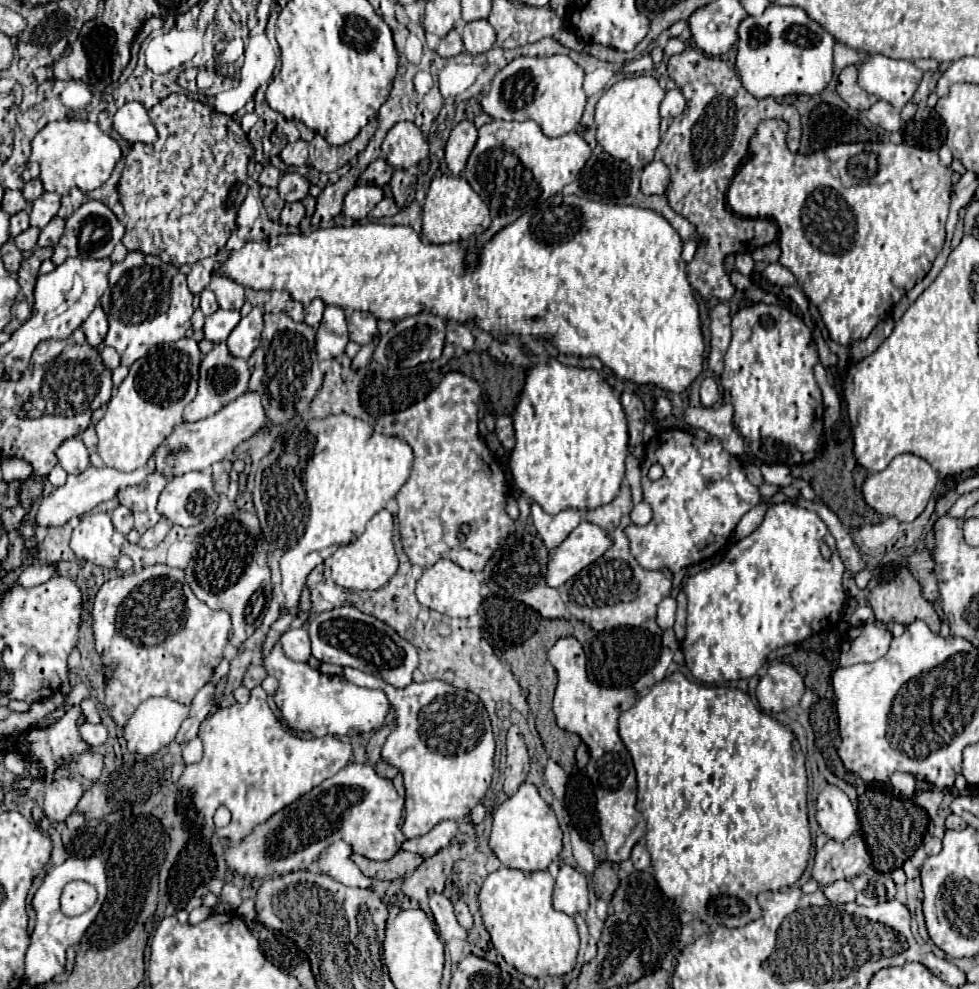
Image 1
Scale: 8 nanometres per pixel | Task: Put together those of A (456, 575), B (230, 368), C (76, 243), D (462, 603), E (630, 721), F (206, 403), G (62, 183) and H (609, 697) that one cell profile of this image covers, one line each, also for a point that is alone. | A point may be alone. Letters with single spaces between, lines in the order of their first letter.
A D
B F
C
E
G
H

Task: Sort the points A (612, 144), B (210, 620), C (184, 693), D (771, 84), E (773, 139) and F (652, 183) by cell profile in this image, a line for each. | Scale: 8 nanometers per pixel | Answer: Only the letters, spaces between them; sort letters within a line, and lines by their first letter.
A
B C
D
E
F

